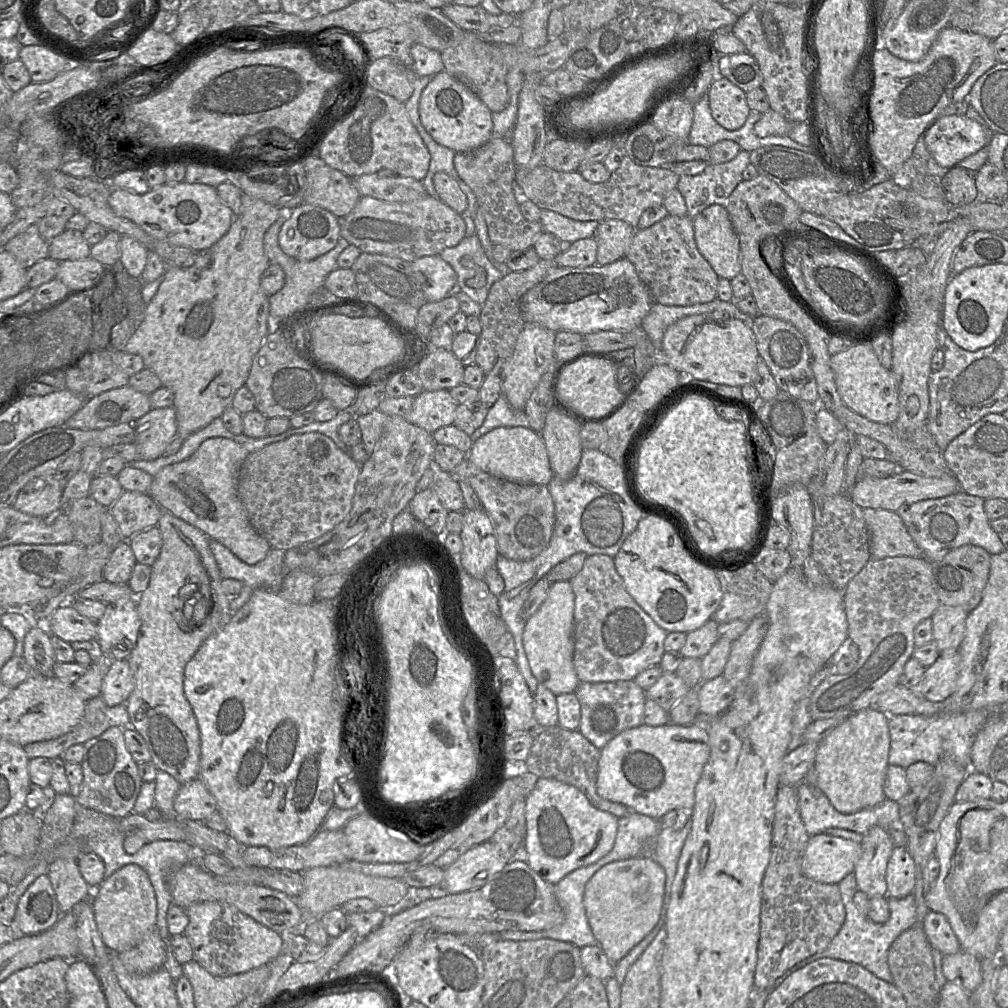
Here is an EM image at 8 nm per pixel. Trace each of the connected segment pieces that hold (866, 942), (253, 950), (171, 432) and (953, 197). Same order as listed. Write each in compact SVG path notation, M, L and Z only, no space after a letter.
M849 873L838 883L841 897L846 910L846 918L840 931L834 937L829 946L823 951L822 958L831 958L844 962L853 962L871 972L877 978L893 983L888 966L888 951L894 940L905 930L918 922L917 907L914 895L908 895L901 899L888 898L890 917L884 923L875 923L862 915L857 909L853 897L858 890L854 873Z
M207 901L185 909L189 922L184 935L193 949L193 960L213 976L232 976L268 965L282 952L282 936L256 922L235 906Z
M174 407L151 409L134 421L133 426L133 444L136 446L139 460L154 460L164 454L177 435L176 411Z
M962 167L951 168L941 179L944 197L952 206L970 204L978 199L975 185L977 171Z

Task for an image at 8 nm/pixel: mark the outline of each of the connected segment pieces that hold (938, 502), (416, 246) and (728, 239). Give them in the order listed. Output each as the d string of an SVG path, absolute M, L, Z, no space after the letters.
M962 490L942 498L902 505L896 512L915 544L922 550L924 558L932 564L940 562L950 551L964 545L979 546L990 555L1006 550L985 514L984 499Z
M430 195L411 202L386 202L370 196L361 196L350 213L338 219L340 236L358 247L361 252L398 257L408 262L423 256L439 255L442 250L456 246L466 237L466 225L461 214Z
M714 204L705 208L693 219L693 228L700 254L710 264L719 279L731 280L741 273L739 239L725 207Z

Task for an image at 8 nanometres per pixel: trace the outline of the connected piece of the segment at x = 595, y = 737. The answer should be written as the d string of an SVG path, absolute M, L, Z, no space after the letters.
M634 680L580 682L575 690L580 703L580 733L596 748L602 749L611 739L628 728L643 724L645 690Z

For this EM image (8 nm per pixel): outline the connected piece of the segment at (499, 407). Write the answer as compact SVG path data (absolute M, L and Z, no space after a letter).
M502 393L497 401L489 408L483 424L470 435L472 443L497 427L530 428L530 423L525 412L514 409Z

